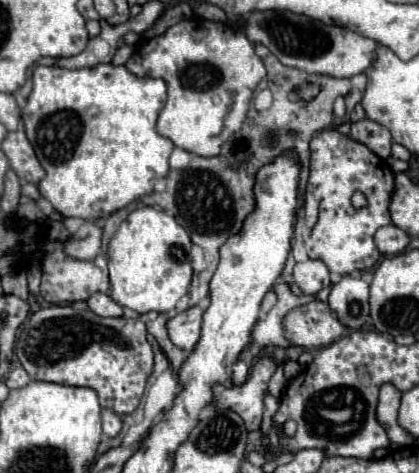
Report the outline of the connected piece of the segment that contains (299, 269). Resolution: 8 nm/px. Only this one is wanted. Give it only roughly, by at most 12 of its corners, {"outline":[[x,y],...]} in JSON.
{"outline":[[320,260],[294,266],[294,282],[304,294],[330,286],[330,272]]}

